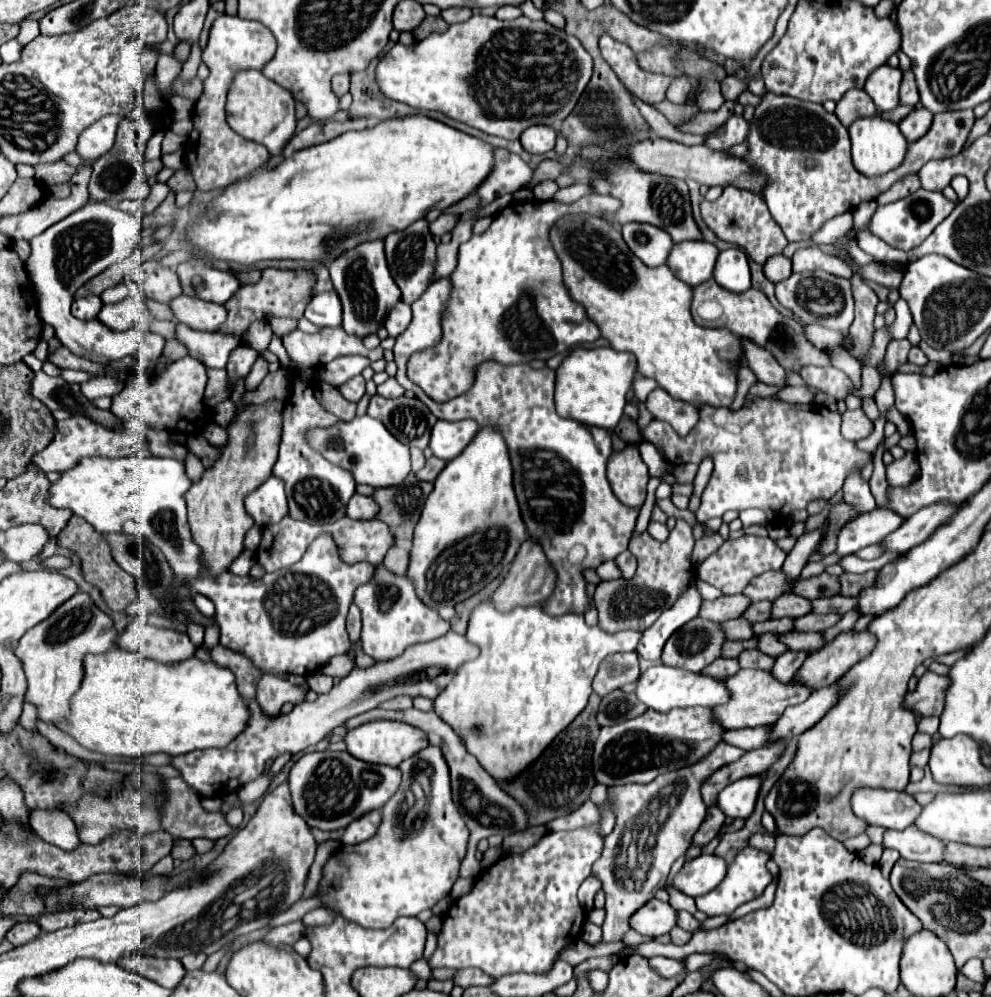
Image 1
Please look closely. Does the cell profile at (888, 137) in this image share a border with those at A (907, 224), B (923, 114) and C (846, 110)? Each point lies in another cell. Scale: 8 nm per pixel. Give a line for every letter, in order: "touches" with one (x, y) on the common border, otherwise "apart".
A: apart
B: touches (902, 133)
C: touches (862, 116)

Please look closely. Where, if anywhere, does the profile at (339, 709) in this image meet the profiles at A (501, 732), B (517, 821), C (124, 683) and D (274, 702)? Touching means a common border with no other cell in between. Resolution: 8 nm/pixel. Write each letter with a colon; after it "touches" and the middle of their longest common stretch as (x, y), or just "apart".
A: touches (461, 663)
B: touches (358, 714)
C: touches (220, 746)
D: touches (265, 712)

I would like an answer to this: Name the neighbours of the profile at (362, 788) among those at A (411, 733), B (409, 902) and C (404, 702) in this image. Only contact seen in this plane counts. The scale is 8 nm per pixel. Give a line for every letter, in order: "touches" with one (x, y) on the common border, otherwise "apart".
A: touches (369, 761)
B: touches (398, 788)
C: apart

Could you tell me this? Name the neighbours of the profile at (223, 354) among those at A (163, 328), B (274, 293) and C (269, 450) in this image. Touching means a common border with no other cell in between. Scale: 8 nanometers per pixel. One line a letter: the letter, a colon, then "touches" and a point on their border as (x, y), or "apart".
A: touches (175, 330)
B: touches (230, 332)
C: apart

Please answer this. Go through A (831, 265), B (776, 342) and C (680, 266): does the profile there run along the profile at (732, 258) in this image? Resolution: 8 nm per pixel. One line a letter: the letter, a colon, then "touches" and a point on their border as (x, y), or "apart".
A: apart
B: touches (728, 289)
C: touches (714, 264)

